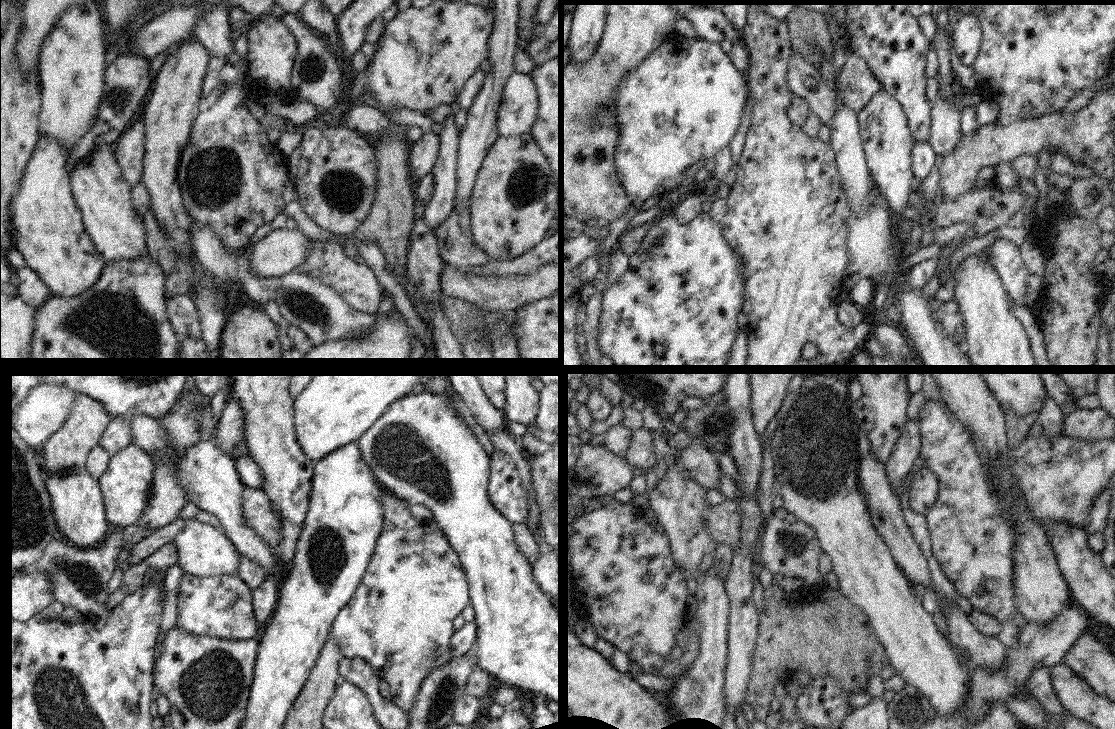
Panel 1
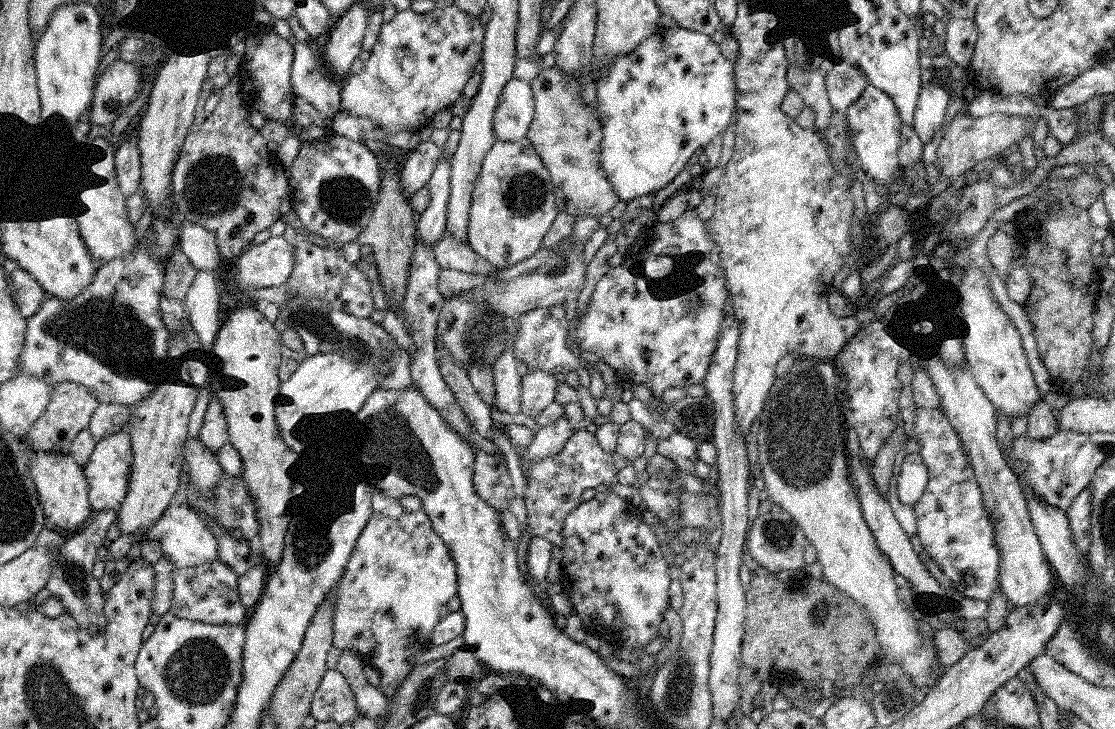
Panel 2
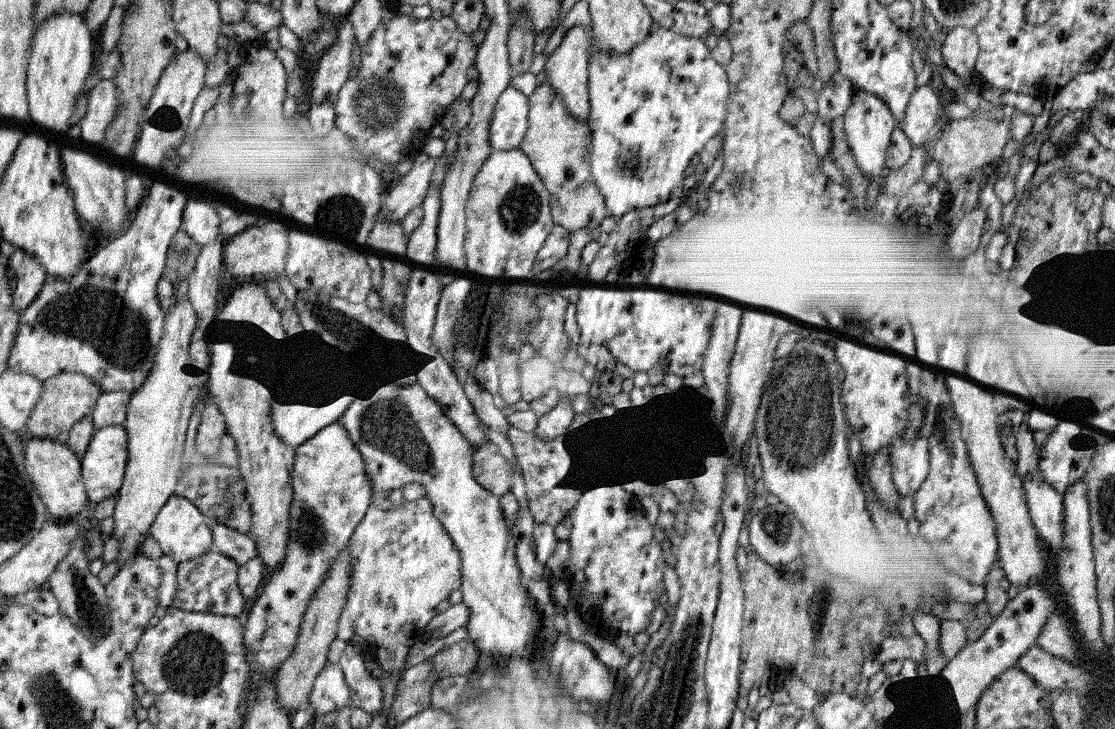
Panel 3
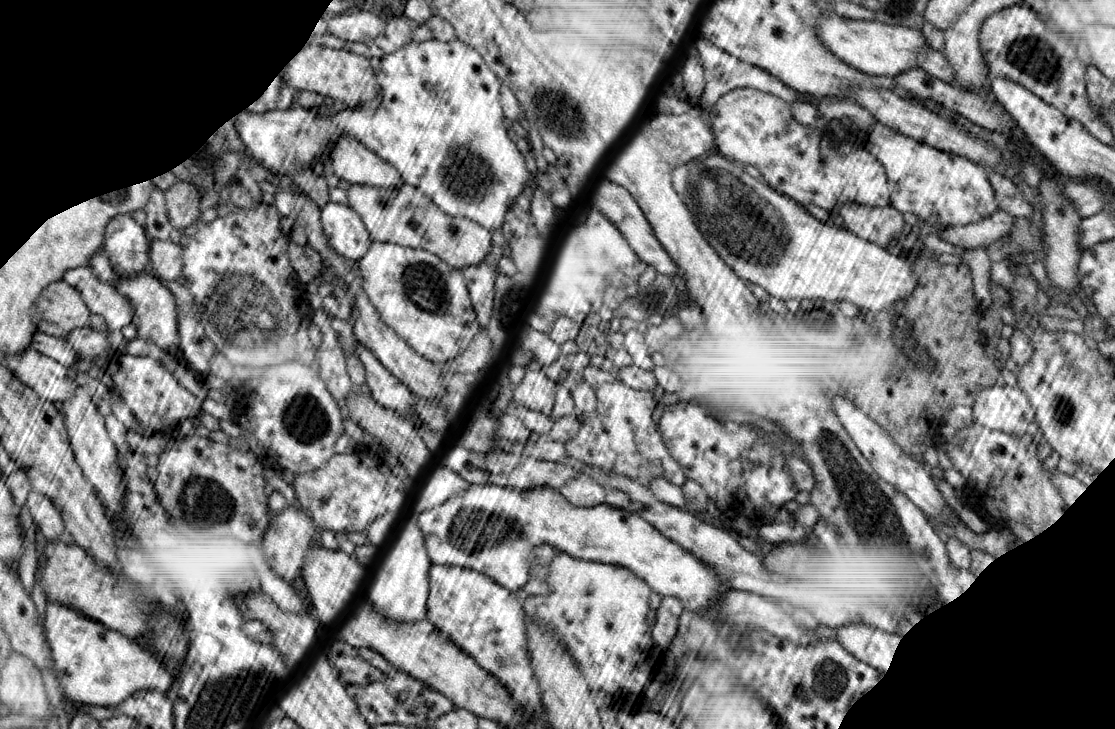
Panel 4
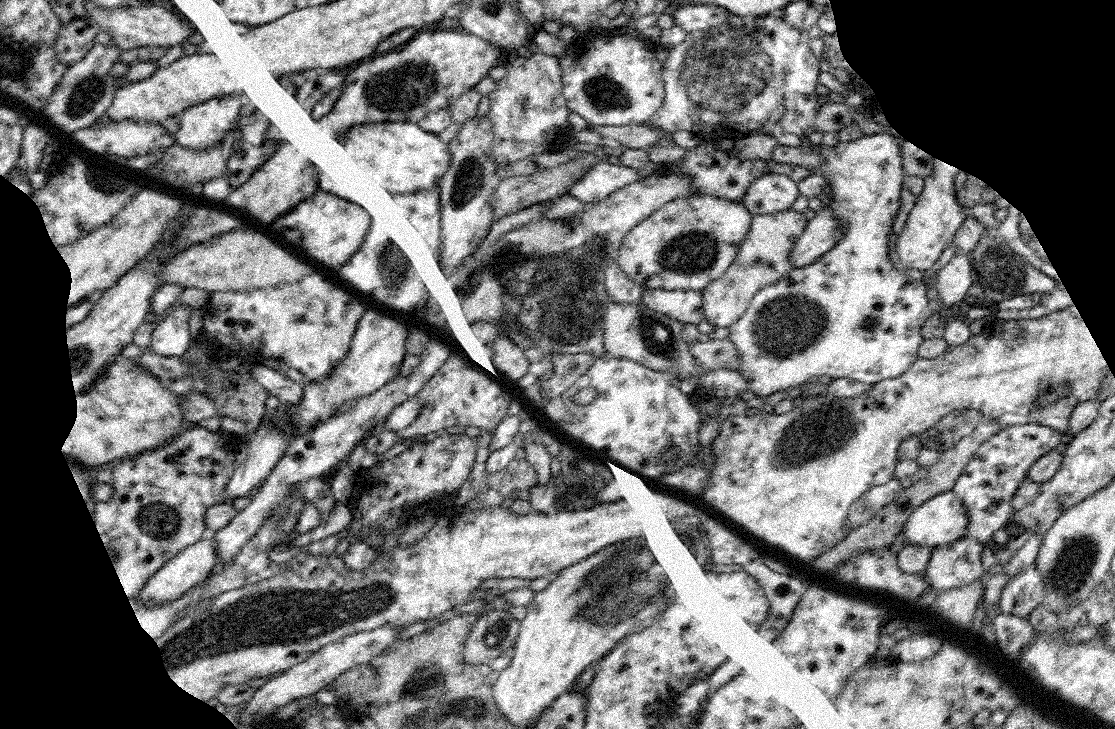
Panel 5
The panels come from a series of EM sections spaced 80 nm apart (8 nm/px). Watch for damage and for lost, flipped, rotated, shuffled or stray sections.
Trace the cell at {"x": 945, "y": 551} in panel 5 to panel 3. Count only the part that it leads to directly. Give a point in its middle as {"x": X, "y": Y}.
{"x": 921, "y": 115}

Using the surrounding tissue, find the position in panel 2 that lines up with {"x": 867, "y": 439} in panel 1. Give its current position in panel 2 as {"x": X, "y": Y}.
{"x": 857, "y": 430}

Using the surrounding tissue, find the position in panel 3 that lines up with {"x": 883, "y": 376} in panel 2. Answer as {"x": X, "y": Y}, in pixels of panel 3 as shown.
{"x": 886, "y": 362}

